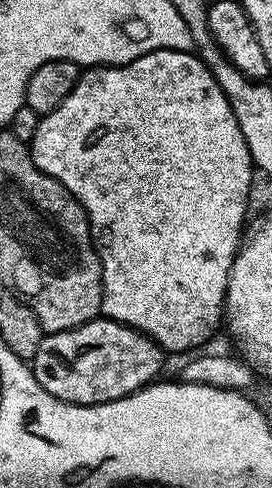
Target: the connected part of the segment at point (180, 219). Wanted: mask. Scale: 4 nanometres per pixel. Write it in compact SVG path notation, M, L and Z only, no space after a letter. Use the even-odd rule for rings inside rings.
M153 51L136 57L131 63L122 63L119 67L87 67L79 74L76 85L72 85L72 93L68 93L68 97L64 97L64 101L60 101L52 113L39 118L36 137L32 137L28 146L38 168L48 173L48 177L60 181L60 185L64 185L64 189L68 189L68 193L72 193L72 197L76 197L76 201L80 201L86 211L94 247L102 262L101 314L107 319L115 319L118 323L142 331L166 353L194 353L205 348L202 346L213 337L218 323L220 327L224 319L226 286L248 219L246 202L249 182L256 172L248 153L248 145L244 141L244 133L240 133L240 125L236 125L232 105L228 105L210 68L190 51Z

